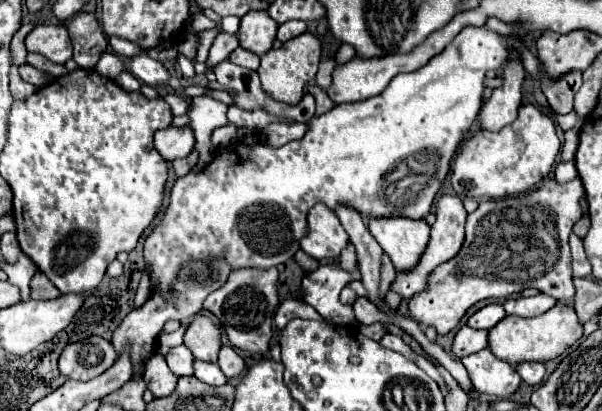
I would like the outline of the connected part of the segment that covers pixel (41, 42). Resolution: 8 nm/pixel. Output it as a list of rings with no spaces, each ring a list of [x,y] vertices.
[[[39,25],[25,39],[27,51],[41,53],[53,63],[67,63],[73,55],[73,47],[67,29],[61,25]]]

